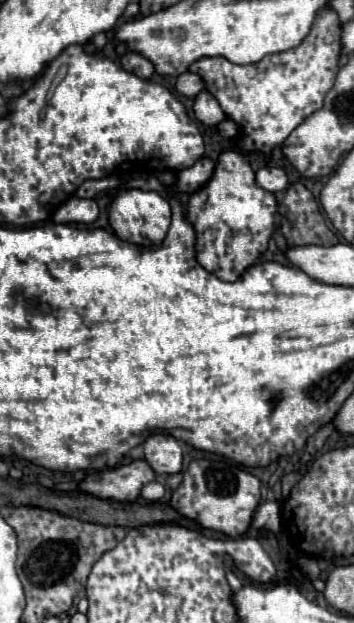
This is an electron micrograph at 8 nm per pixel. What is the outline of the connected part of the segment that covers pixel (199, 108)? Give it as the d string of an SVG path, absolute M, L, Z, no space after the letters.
M199 92L199 96L195 98L195 104L193 104L193 114L199 122L207 124L207 126L217 126L219 122L225 120L225 114L223 110L219 108L219 102L207 92Z

